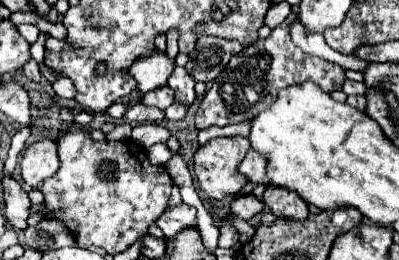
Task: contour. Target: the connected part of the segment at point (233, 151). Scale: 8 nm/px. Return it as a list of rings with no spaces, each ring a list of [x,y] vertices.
[[[243,136],[235,138],[213,138],[209,144],[201,146],[195,152],[195,174],[199,180],[199,188],[203,196],[211,200],[223,200],[229,194],[241,192],[241,188],[247,184],[247,178],[239,172],[239,164],[245,158],[245,152],[249,150],[249,140]]]

